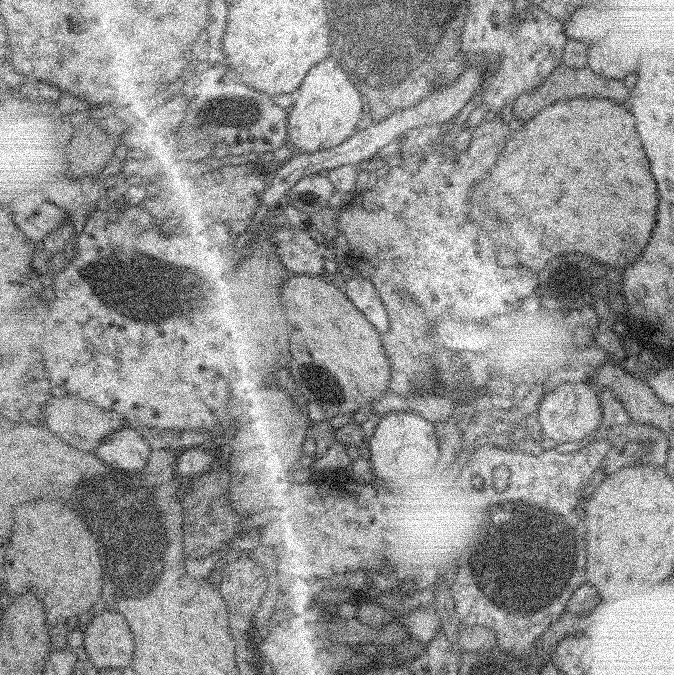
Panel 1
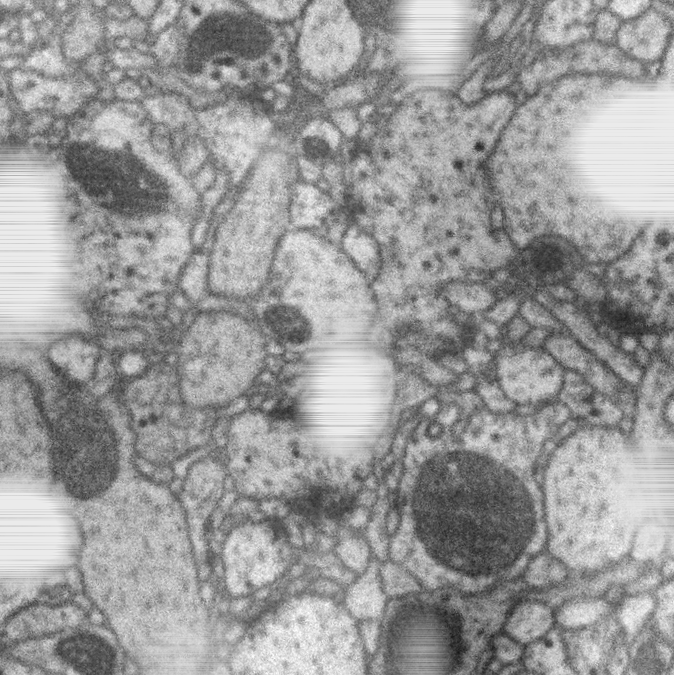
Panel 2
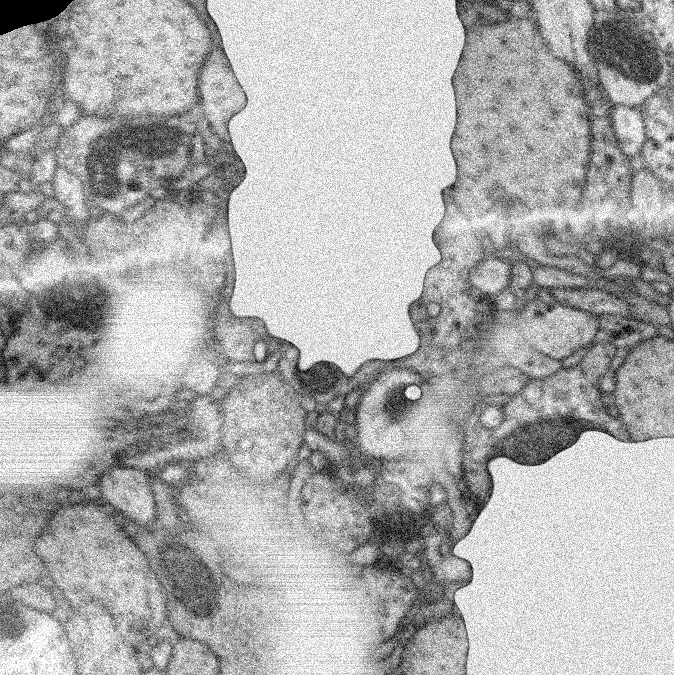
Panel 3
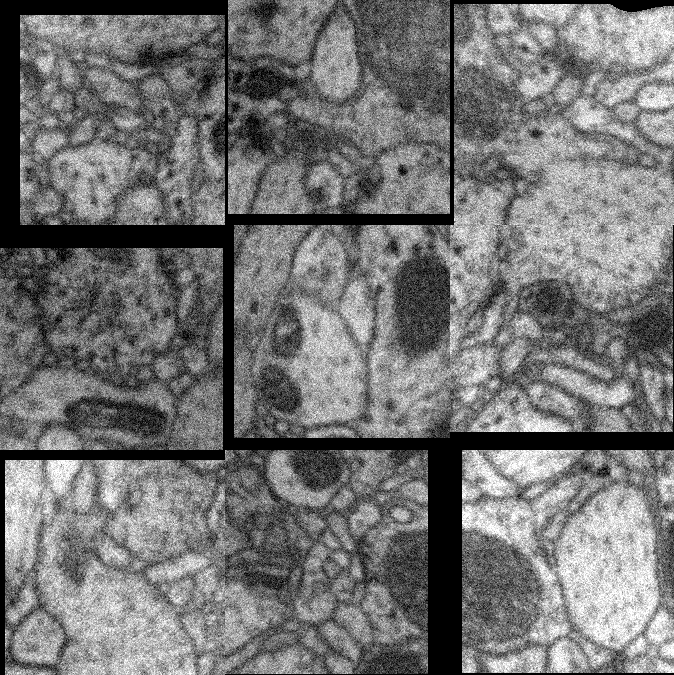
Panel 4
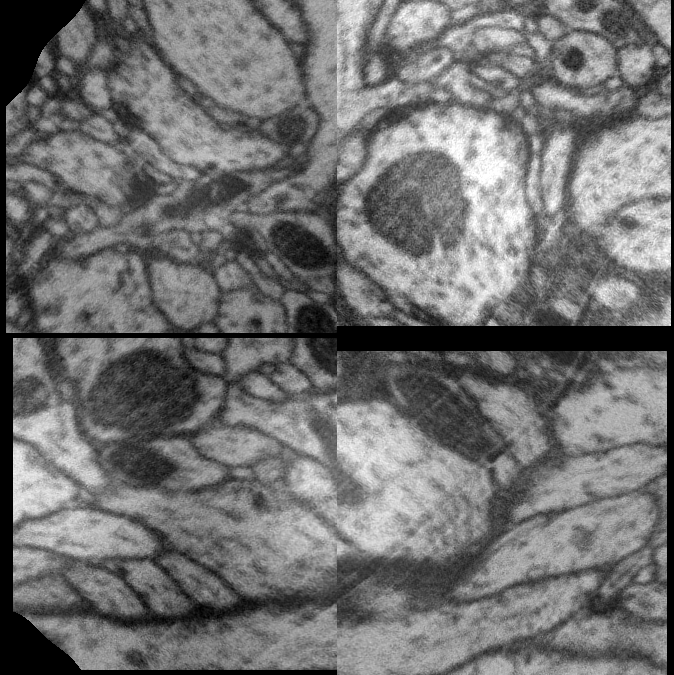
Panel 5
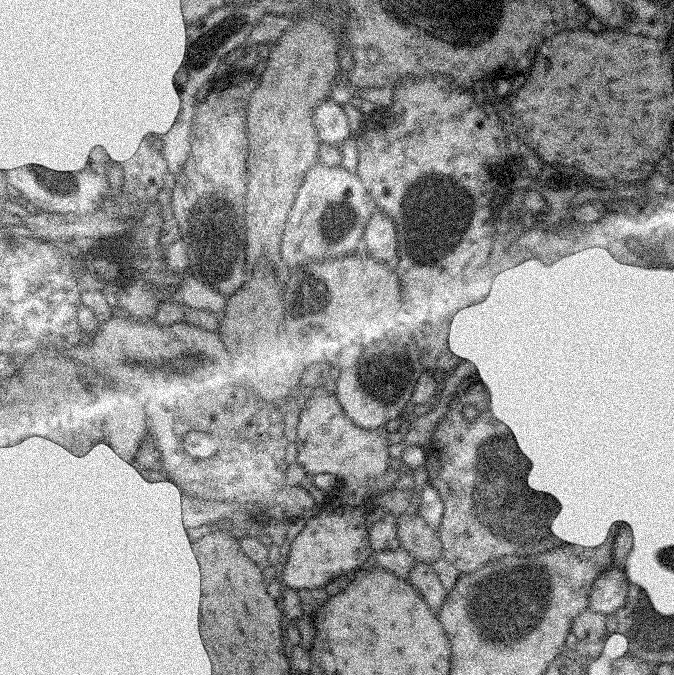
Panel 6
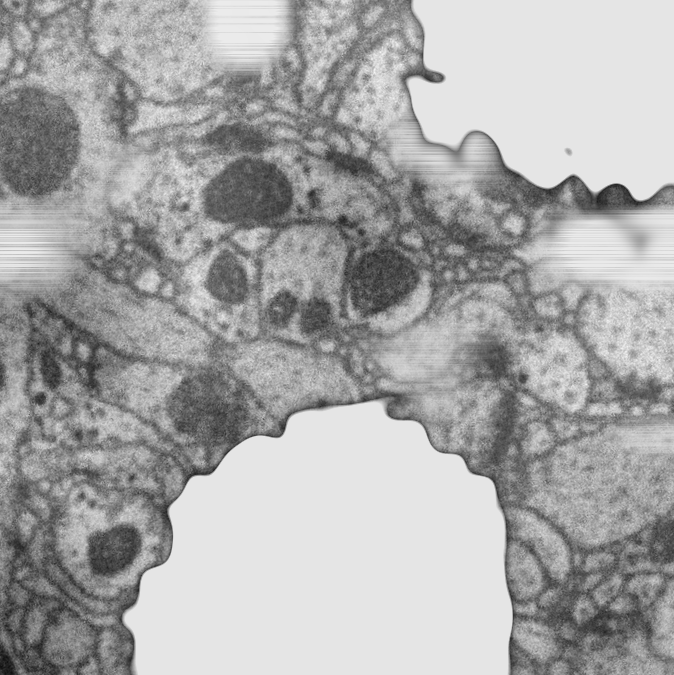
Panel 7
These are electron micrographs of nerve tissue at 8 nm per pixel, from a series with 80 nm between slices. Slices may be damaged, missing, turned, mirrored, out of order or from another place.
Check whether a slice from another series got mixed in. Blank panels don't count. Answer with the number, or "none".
5

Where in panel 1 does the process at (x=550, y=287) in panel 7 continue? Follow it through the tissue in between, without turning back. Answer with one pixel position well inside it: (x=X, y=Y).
(x=472, y=638)

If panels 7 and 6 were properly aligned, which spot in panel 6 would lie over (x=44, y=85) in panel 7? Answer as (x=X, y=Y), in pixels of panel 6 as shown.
(x=508, y=2)

